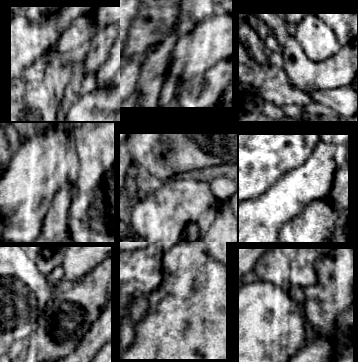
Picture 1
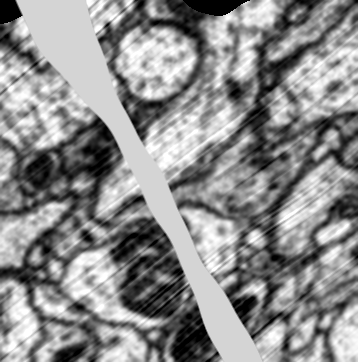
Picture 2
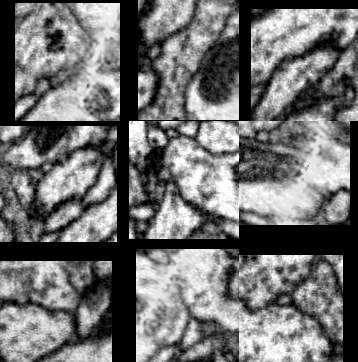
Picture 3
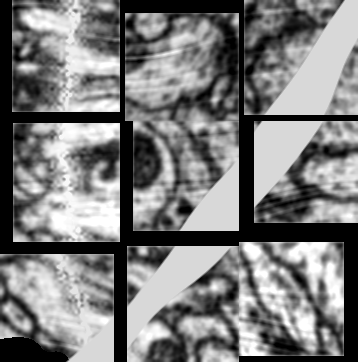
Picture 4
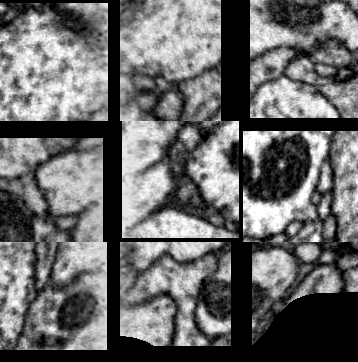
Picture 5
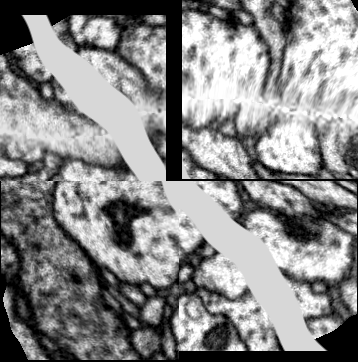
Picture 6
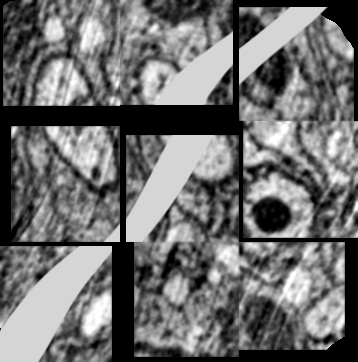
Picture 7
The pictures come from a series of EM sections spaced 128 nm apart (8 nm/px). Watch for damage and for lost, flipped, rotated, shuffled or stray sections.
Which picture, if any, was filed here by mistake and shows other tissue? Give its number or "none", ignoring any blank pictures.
7

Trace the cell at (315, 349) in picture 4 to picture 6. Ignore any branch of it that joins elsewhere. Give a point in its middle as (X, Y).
(230, 159)

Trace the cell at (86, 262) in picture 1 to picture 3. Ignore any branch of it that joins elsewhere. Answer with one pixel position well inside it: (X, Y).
(338, 211)

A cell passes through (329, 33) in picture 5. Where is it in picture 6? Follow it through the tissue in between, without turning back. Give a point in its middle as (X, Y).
(222, 79)

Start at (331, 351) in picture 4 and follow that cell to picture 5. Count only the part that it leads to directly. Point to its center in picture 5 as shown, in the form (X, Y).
(46, 249)

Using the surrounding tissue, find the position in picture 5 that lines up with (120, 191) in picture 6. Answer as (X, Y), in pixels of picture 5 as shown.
(260, 137)

